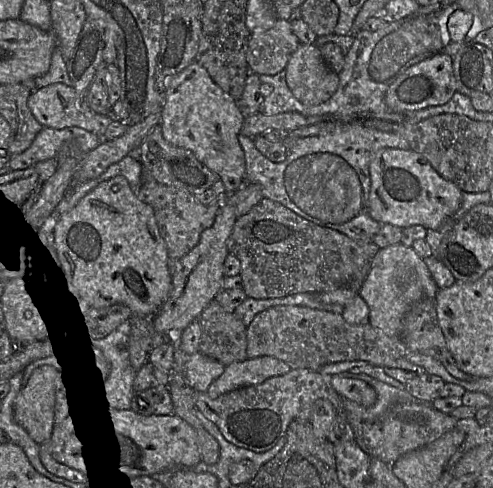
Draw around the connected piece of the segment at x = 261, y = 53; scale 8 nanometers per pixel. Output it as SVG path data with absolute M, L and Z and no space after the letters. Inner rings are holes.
M277 19L274 25L266 30L251 33L248 45L247 63L250 73L257 75L276 75L285 70L291 56L301 43L293 33L289 20Z

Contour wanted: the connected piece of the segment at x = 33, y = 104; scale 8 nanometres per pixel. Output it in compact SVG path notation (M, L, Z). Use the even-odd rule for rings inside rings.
M62 83L35 89L29 95L27 104L32 115L43 127L78 127L95 134L101 141L113 120L111 115L97 114L83 107L74 88Z

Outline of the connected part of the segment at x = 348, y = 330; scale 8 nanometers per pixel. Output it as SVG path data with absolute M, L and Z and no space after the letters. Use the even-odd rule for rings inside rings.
M304 306L271 307L257 314L247 327L247 359L271 356L285 362L291 369L318 371L331 363L358 360L366 361L374 366L387 367L394 360L404 358L408 352L409 349L399 336L388 336L369 322L353 325L347 323L342 314Z

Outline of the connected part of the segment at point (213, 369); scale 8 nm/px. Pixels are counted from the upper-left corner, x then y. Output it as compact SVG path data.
M199 352L187 357L185 379L193 390L206 393L224 369L223 364Z

